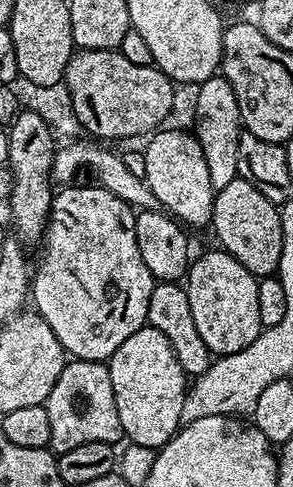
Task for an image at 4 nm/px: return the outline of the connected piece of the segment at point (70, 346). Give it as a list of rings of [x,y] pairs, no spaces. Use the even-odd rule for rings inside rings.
[[[72,183],[66,187],[60,188],[58,192],[54,194],[51,204],[51,216],[47,219],[45,244],[42,246],[42,248],[44,247],[43,262],[40,263],[39,269],[37,265],[37,268],[34,270],[30,296],[33,298],[33,305],[35,301],[36,306],[34,305],[34,308],[37,310],[39,316],[45,319],[45,323],[49,323],[49,327],[53,327],[53,335],[57,335],[57,339],[61,343],[64,354],[81,361],[102,361],[107,363],[110,362],[111,357],[117,351],[117,347],[121,347],[121,343],[125,343],[125,339],[129,339],[129,335],[133,335],[139,329],[147,325],[149,295],[157,282],[155,278],[151,276],[149,267],[145,267],[145,259],[141,259],[141,251],[137,251],[137,235],[135,234],[136,210],[132,208],[132,206],[126,205],[121,199],[117,199],[117,195],[100,189],[98,184],[79,184],[83,183]]]

